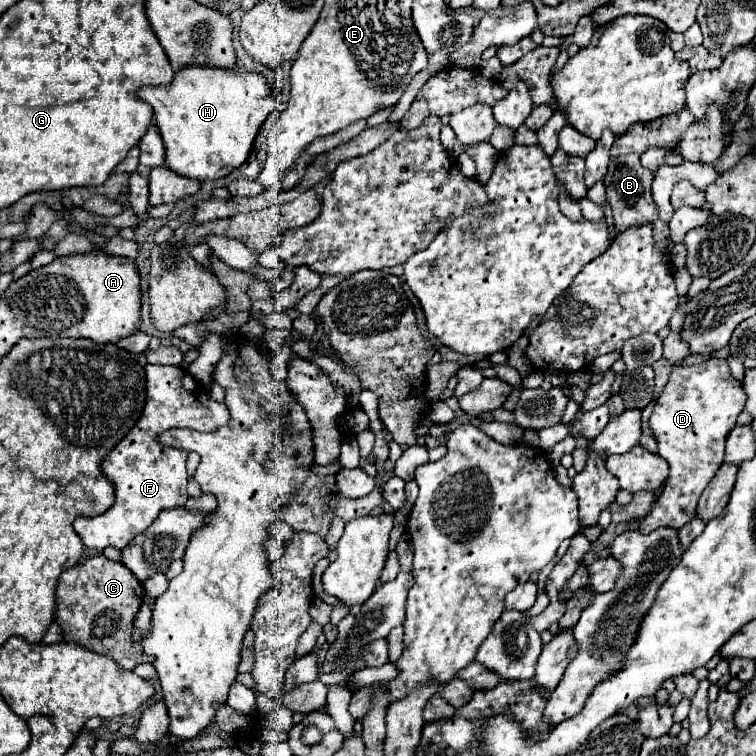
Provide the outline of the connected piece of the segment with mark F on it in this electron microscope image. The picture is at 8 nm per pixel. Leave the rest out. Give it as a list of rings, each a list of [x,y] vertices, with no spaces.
[[[148,364],[146,378],[146,406],[140,422],[136,422],[136,426],[124,436],[120,444],[114,446],[112,452],[108,452],[108,458],[104,460],[104,474],[116,486],[114,506],[100,516],[78,516],[74,520],[74,530],[82,538],[84,546],[98,552],[108,546],[122,550],[134,536],[142,534],[162,510],[180,508],[188,500],[188,452],[166,448],[156,442],[156,436],[170,428],[210,432],[218,430],[230,420],[228,406],[224,402],[212,400],[206,388],[180,366]]]

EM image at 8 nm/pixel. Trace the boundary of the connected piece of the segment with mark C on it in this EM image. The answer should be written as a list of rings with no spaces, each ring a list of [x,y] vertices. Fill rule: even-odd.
[[[102,554],[92,556],[86,562],[64,570],[60,576],[56,590],[56,622],[60,624],[66,642],[104,654],[124,670],[134,670],[138,664],[154,662],[152,656],[144,654],[142,644],[132,640],[134,618],[142,606],[142,596],[142,584],[122,562],[112,562]]]

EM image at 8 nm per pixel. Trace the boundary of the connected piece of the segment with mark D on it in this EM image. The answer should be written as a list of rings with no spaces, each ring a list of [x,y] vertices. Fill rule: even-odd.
[[[710,358],[700,366],[674,366],[648,420],[658,442],[658,454],[670,464],[670,476],[652,510],[640,522],[640,532],[648,534],[660,526],[680,528],[696,514],[698,498],[724,460],[724,440],[736,426],[744,402],[744,388],[732,378],[726,360]]]

